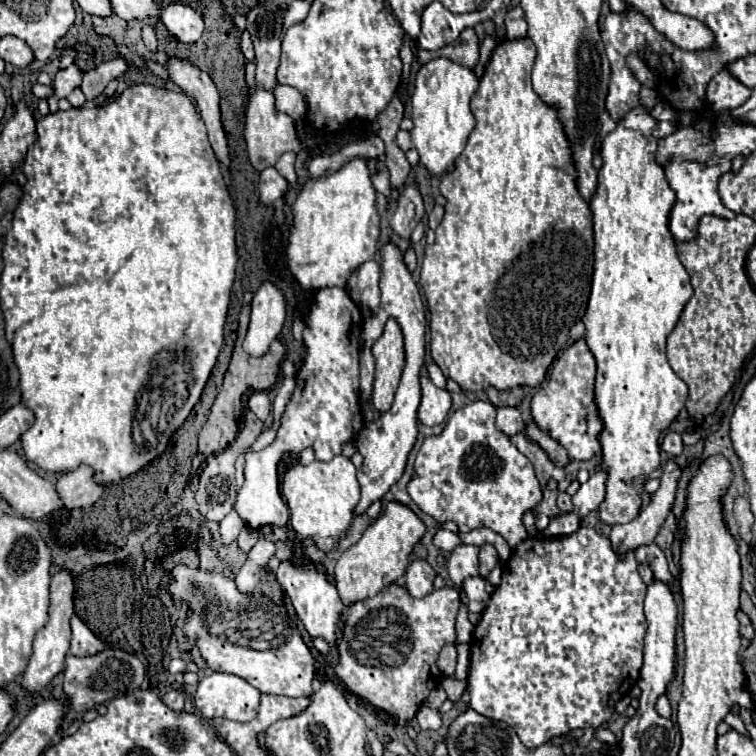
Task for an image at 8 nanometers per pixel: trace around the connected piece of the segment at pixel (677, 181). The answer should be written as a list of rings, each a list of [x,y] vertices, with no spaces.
[[[713,157],[711,159],[711,165],[699,165],[697,161],[683,161],[683,163],[671,163],[671,165],[665,165],[665,175],[667,175],[667,181],[671,185],[671,189],[675,191],[677,195],[677,201],[675,201],[675,207],[671,211],[671,217],[669,217],[669,229],[673,233],[675,239],[679,241],[687,241],[691,237],[695,237],[695,229],[697,229],[697,223],[703,215],[717,215],[721,219],[731,219],[735,217],[735,213],[731,213],[721,197],[719,197],[719,177],[723,173],[729,171],[729,161],[723,161],[721,165],[717,165],[719,157]]]

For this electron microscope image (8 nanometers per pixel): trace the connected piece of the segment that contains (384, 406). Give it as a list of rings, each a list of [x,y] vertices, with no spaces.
[[[387,321],[383,335],[373,345],[373,355],[377,361],[373,405],[379,413],[387,413],[401,379],[401,371],[405,367],[403,335],[401,329],[395,325],[395,321]]]

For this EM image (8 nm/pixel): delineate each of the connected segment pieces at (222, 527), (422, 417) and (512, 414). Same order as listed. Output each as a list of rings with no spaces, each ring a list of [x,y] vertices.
[[[233,506],[231,513],[219,523],[219,531],[221,531],[223,543],[227,545],[227,543],[231,543],[233,539],[237,539],[237,535],[246,527],[246,522],[239,517],[239,513],[237,513]]]
[[[427,373],[421,375],[421,405],[419,405],[419,421],[427,427],[433,425],[441,425],[449,411],[451,411],[451,393],[447,389],[439,389],[431,383],[431,379],[427,377]]]
[[[499,407],[497,409],[497,427],[505,435],[515,435],[515,433],[521,433],[525,429],[525,421],[523,421],[519,409],[515,409],[515,407]]]

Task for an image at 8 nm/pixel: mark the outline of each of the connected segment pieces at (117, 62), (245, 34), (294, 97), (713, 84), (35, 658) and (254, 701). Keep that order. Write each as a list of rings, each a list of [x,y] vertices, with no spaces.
[[[115,57],[111,61],[103,61],[99,63],[95,69],[83,73],[83,83],[81,83],[81,91],[85,93],[87,101],[93,101],[95,97],[99,97],[107,83],[111,79],[121,77],[127,71],[127,61],[123,57]]]
[[[246,29],[242,32],[241,49],[247,62],[253,61],[255,59],[251,35],[249,35],[249,32]]]
[[[277,85],[275,87],[275,107],[279,111],[287,111],[289,117],[293,117],[295,121],[303,119],[307,113],[307,103],[301,97],[301,93],[289,85]]]
[[[727,69],[719,71],[707,85],[707,105],[713,111],[725,111],[725,109],[735,109],[747,101],[751,95],[751,89],[739,83]]]
[[[67,569],[53,575],[49,623],[35,635],[33,655],[31,655],[29,665],[25,669],[25,675],[23,675],[23,687],[27,687],[29,691],[43,689],[63,669],[63,661],[65,661],[65,655],[69,651],[69,639],[71,639],[69,621],[71,621],[71,615],[73,615],[73,589],[75,589],[73,587],[73,575]]]
[[[211,673],[199,681],[193,697],[193,705],[209,721],[217,717],[231,719],[231,721],[251,721],[259,711],[259,697],[261,693],[245,679],[231,673]]]

